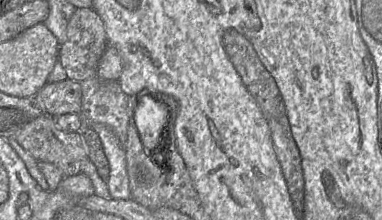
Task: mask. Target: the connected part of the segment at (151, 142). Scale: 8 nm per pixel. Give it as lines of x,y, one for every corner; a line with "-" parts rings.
143,93
137,98
133,113
134,123
144,147
149,150
156,148
165,126
169,122
169,112
156,100
156,94

